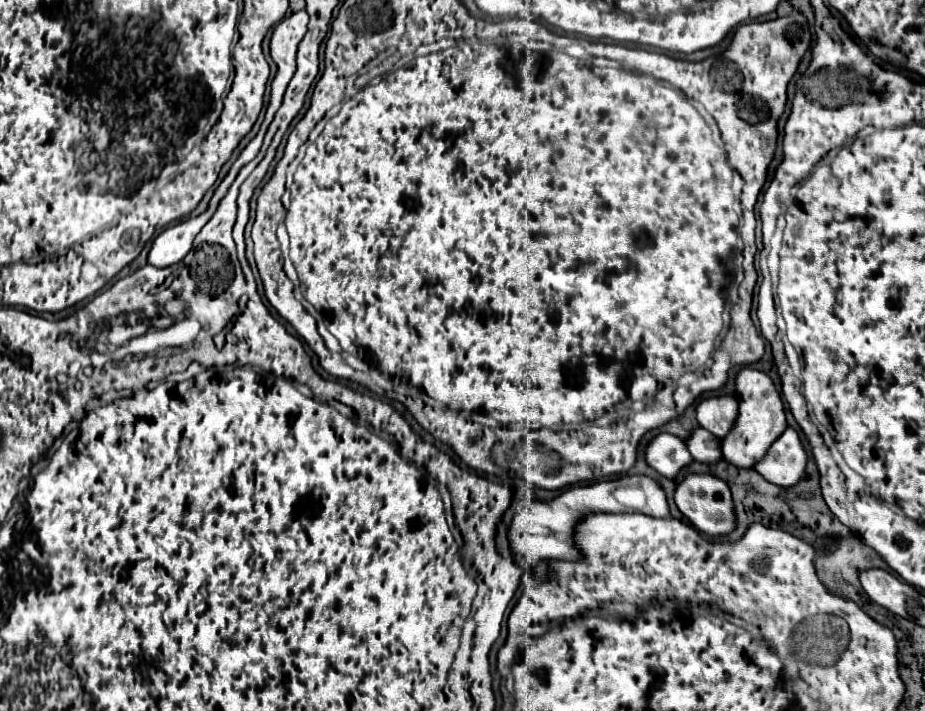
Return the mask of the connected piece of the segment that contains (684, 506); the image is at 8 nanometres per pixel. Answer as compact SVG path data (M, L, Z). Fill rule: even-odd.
M690 473L682 479L682 483L678 483L676 493L674 493L674 501L678 505L678 509L682 511L682 515L702 533L718 537L718 535L726 535L730 531L734 531L736 527L736 517L734 517L734 503L730 497L730 489L728 485L708 473Z

